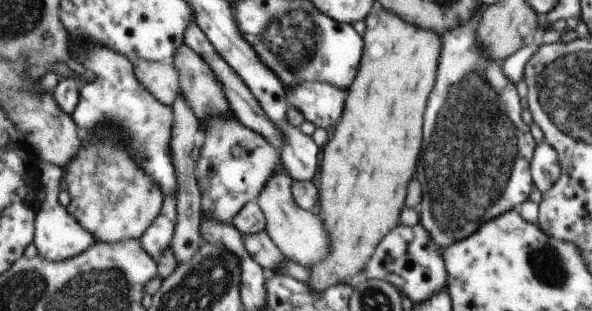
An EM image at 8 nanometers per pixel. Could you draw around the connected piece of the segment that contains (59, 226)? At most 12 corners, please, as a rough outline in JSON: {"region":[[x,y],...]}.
{"region":[[41,161],[48,191],[38,216],[40,254],[64,261],[99,243],[61,204],[66,168]]}

